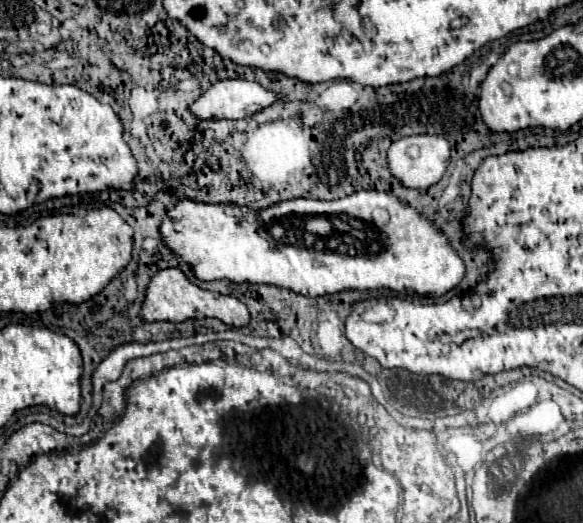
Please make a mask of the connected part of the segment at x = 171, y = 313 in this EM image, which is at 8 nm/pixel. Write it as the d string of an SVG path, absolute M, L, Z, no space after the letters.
M163 269L151 279L143 307L141 307L141 317L145 321L173 321L173 323L181 323L187 319L199 319L199 317L215 317L231 327L245 327L249 325L249 319L251 319L247 305L241 303L237 297L205 291L197 287L195 283L191 283L183 275L181 269Z

